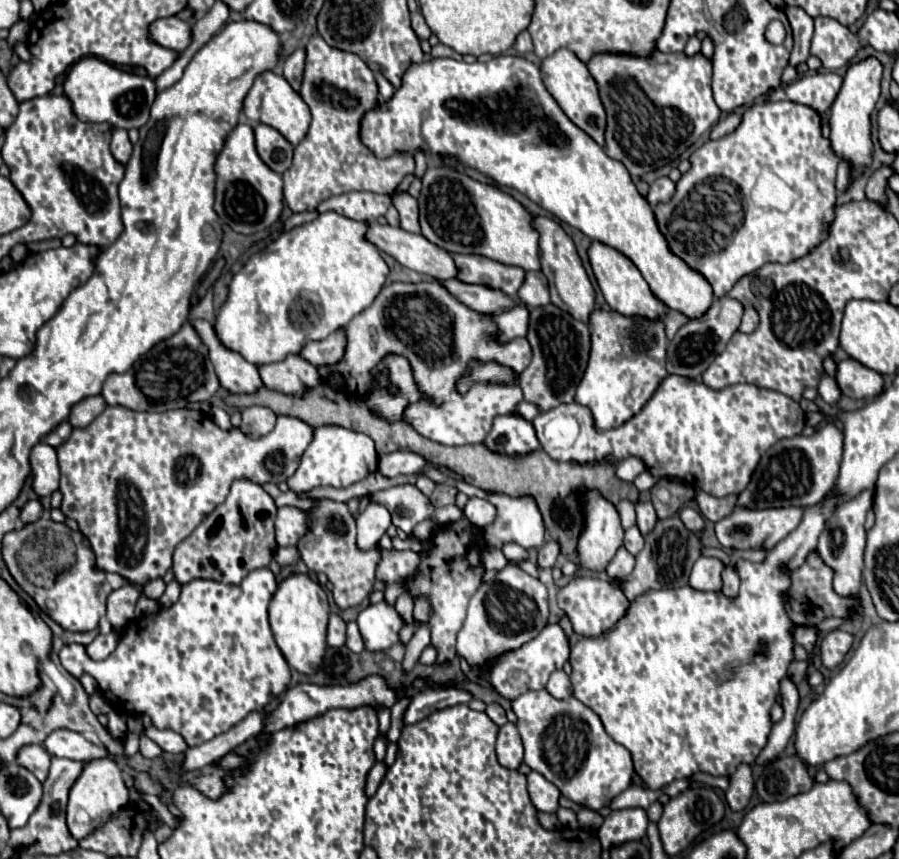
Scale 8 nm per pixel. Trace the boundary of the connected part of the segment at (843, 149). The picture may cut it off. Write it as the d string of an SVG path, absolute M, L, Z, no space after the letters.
M869 56L857 64L851 64L845 78L843 78L843 86L831 106L831 134L829 134L831 146L841 158L849 160L853 174L861 174L861 170L871 164L873 144L871 144L869 116L871 116L875 102L879 98L881 72L883 72L883 64L875 56Z

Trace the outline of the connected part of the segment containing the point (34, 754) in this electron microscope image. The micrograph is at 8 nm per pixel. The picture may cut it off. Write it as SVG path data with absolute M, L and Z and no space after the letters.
M31 744L31 746L21 746L19 748L19 754L15 758L15 762L27 770L31 770L39 782L43 782L47 778L47 772L49 772L49 754L45 752L43 746L37 746L37 744Z

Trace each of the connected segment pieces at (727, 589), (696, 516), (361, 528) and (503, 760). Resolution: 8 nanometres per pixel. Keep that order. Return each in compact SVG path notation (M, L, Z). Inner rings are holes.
M729 568L723 572L723 590L721 592L727 598L737 598L737 594L739 594L739 576Z
M681 508L679 510L679 518L683 520L683 524L689 530L693 530L693 532L701 532L703 530L703 516L697 510L693 510L693 508Z
M371 502L359 516L357 516L357 546L367 550L377 546L381 536L387 532L391 520L387 516L387 508L379 506L379 502Z
M511 722L501 726L501 730L499 730L497 758L499 758L501 766L513 768L513 770L517 770L523 762L523 742L519 738L515 724L511 724Z

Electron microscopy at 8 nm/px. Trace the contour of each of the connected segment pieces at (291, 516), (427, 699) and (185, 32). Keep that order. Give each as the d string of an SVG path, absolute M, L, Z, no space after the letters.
M281 506L275 518L275 540L279 546L295 546L307 530L307 514L299 508Z
M445 688L445 690L427 690L427 692L419 692L417 696L411 698L409 706L403 712L403 724L415 724L423 718L427 718L431 712L435 710L443 710L447 706L455 706L455 704L467 704L471 700L471 694L467 690L459 690L459 688Z
M175 16L171 18L157 18L149 26L149 36L163 48L169 50L185 50L191 38L191 26Z

